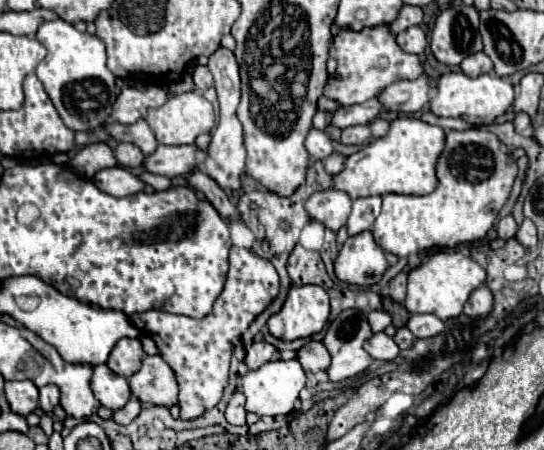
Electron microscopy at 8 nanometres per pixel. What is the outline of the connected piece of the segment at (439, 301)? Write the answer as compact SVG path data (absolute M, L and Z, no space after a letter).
M436 252L428 256L420 266L410 270L408 274L408 294L404 300L404 306L410 314L418 312L430 312L438 316L440 320L456 318L462 314L464 302L468 300L470 292L478 286L482 286L486 280L484 268L480 268L470 258L462 256L460 252Z

